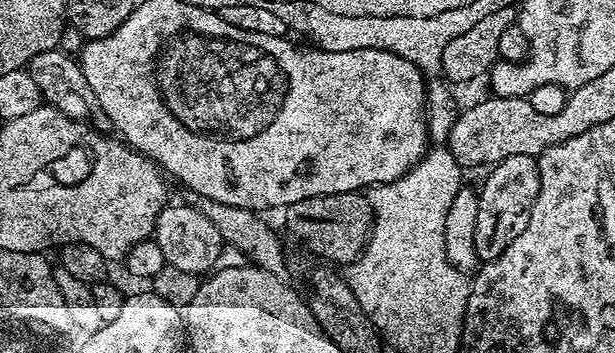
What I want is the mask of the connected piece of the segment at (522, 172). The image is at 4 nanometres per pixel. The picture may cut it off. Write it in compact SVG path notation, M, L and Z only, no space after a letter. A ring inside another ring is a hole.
M509 155L509 159L498 161L490 166L483 186L478 186L477 221L474 228L473 242L480 262L497 259L529 223L533 203L539 190L539 169L536 158L529 155Z

